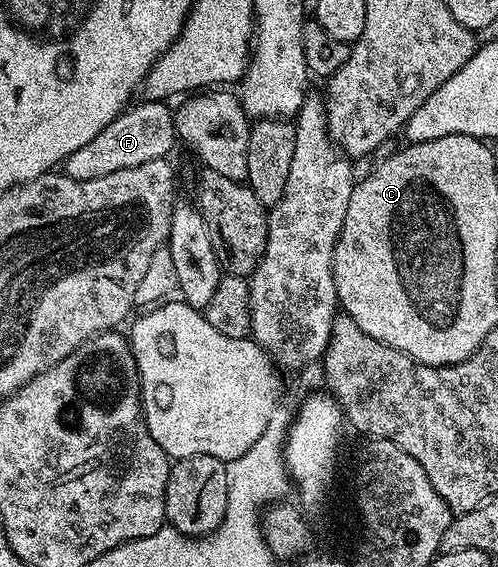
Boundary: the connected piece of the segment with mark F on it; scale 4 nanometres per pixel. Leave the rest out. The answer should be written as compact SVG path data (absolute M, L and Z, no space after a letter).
M143 99L143 104L131 103L118 115L88 146L80 146L76 154L68 154L64 161L64 174L68 178L87 180L88 178L104 178L116 170L128 170L132 166L144 166L144 162L161 160L169 157L176 145L174 117L165 103Z

